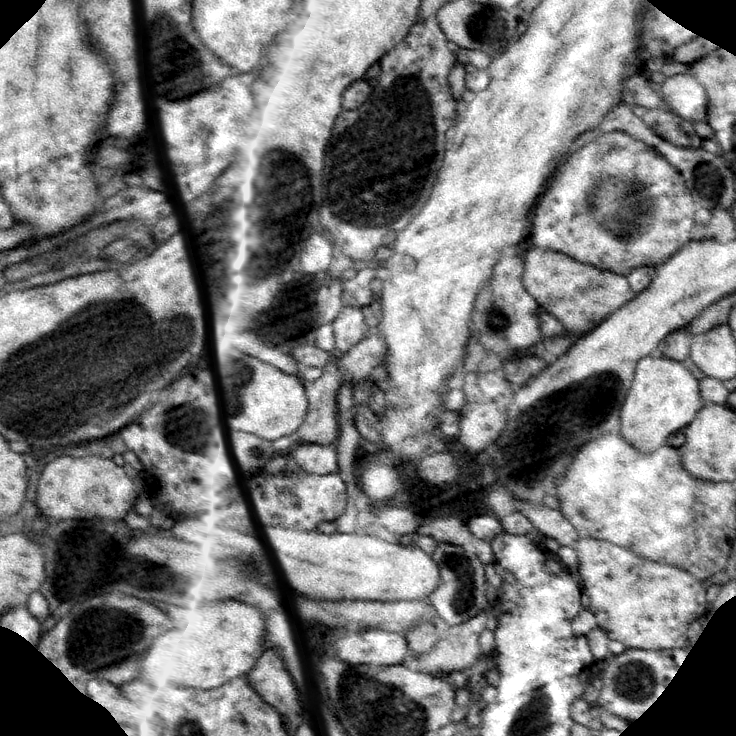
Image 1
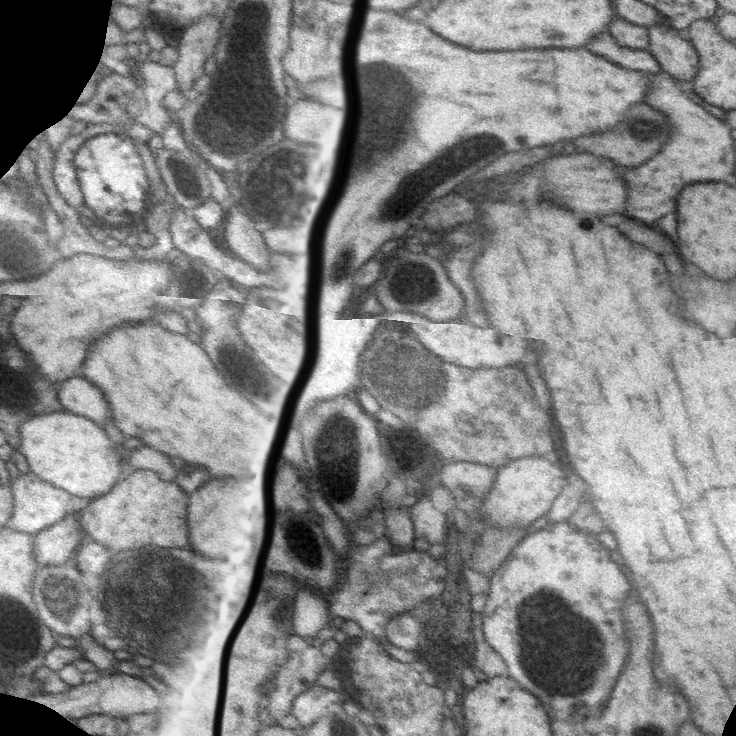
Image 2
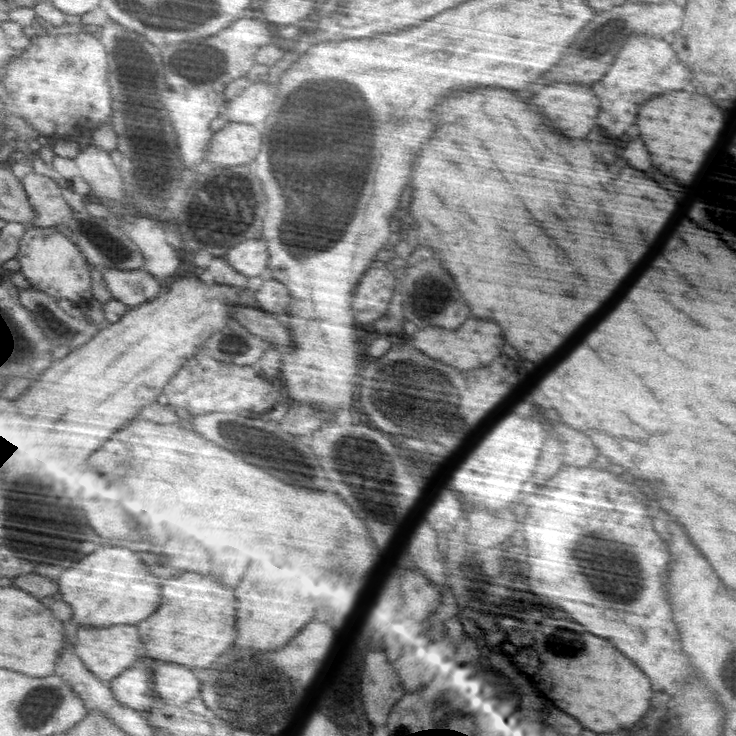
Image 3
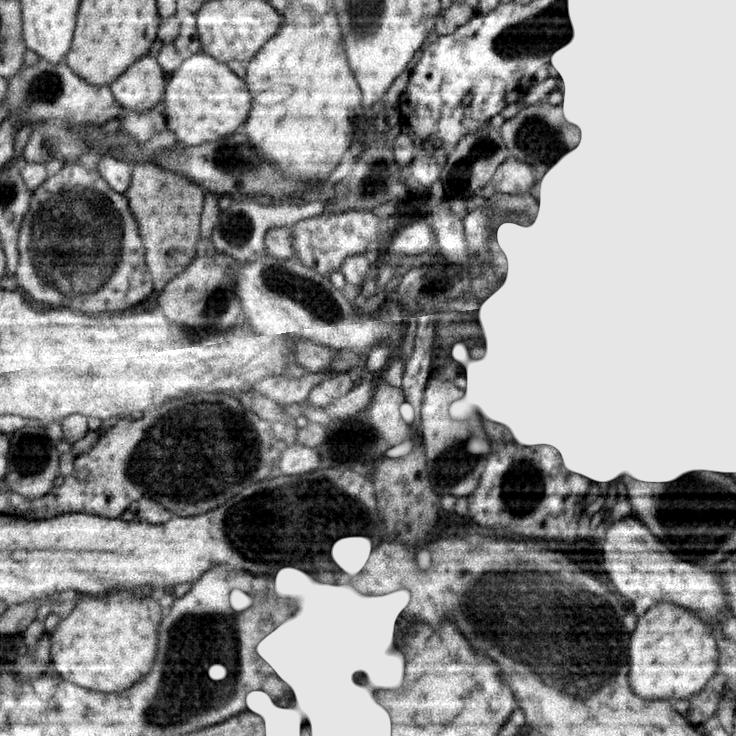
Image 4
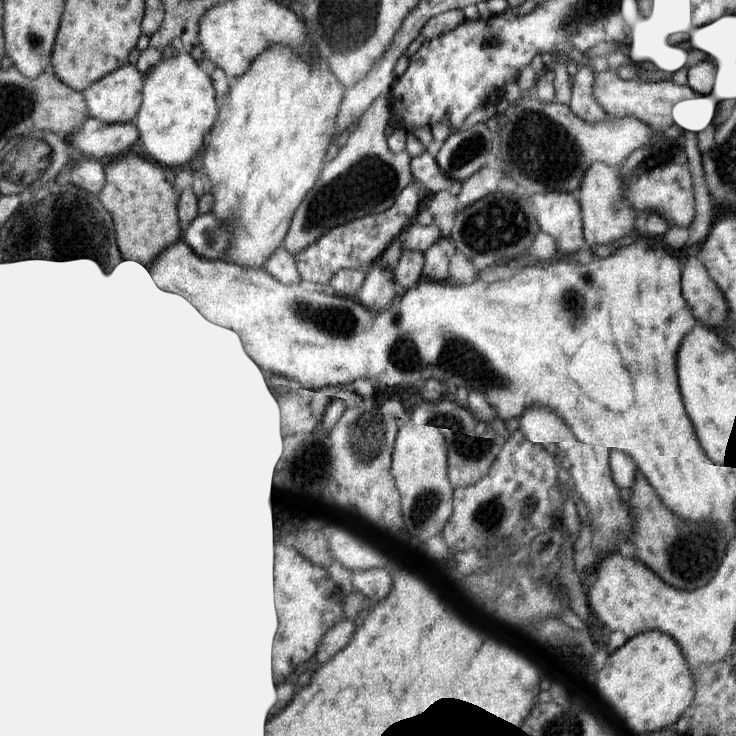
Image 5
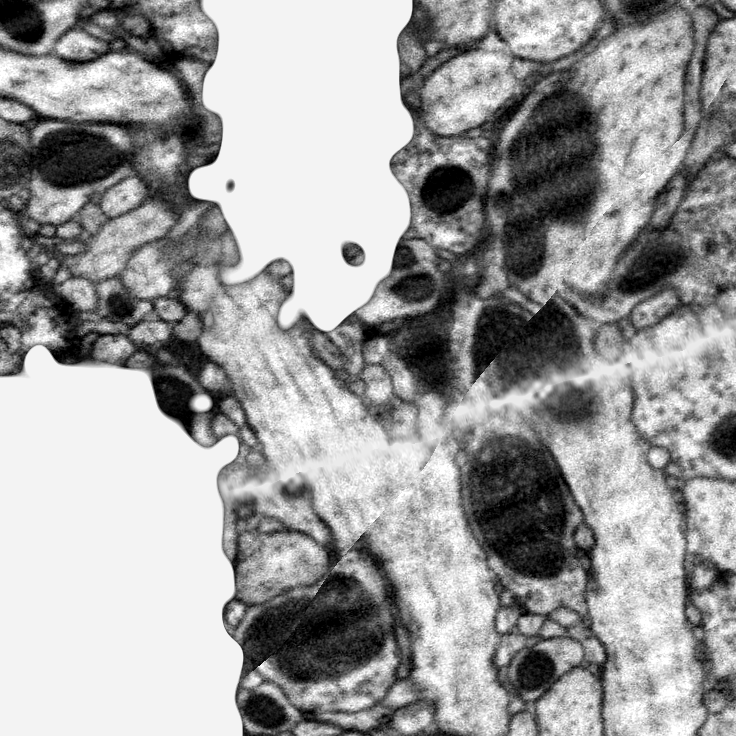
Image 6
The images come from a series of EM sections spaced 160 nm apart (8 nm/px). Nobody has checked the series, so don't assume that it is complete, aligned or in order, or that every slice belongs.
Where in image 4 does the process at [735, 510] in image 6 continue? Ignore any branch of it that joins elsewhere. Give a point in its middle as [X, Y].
[108, 643]

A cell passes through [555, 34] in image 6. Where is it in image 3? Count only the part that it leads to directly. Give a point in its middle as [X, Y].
[684, 130]

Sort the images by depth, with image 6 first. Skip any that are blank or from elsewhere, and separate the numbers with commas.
6, 1, 4, 5, 2, 3

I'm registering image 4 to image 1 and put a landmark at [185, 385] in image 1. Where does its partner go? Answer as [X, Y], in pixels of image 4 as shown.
[503, 524]

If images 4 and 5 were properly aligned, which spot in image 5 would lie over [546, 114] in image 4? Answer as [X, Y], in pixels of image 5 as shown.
[542, 116]

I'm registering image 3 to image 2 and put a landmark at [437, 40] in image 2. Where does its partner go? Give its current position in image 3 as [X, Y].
[349, 38]

